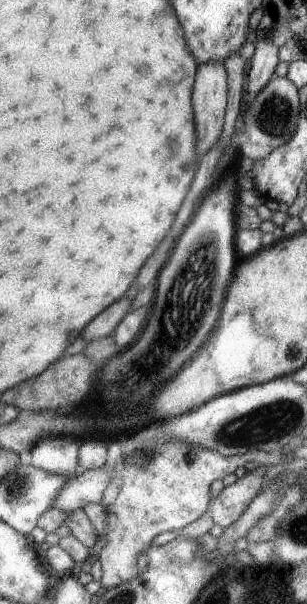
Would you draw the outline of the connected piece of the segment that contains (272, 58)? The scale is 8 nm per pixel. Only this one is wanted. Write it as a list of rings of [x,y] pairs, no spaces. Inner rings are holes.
[[[271,41],[255,43],[256,50],[251,58],[251,67],[247,73],[247,93],[245,101],[251,104],[254,97],[269,83],[274,76],[274,69],[280,62],[278,49]]]

